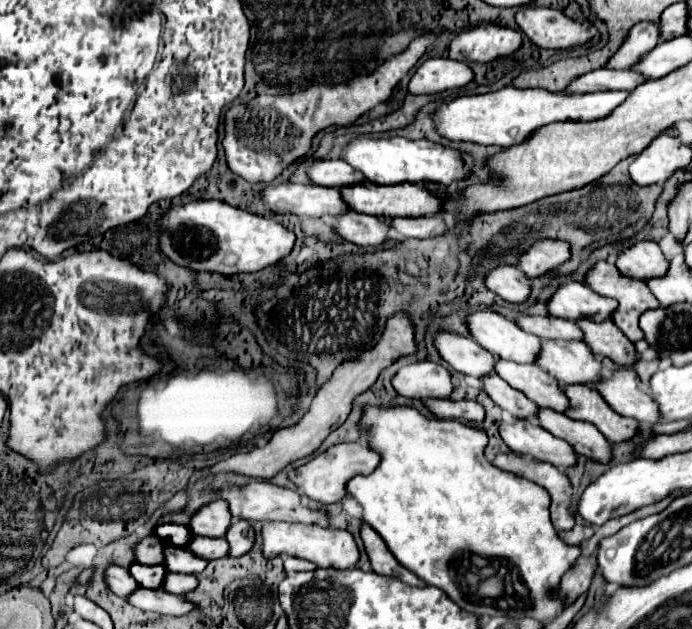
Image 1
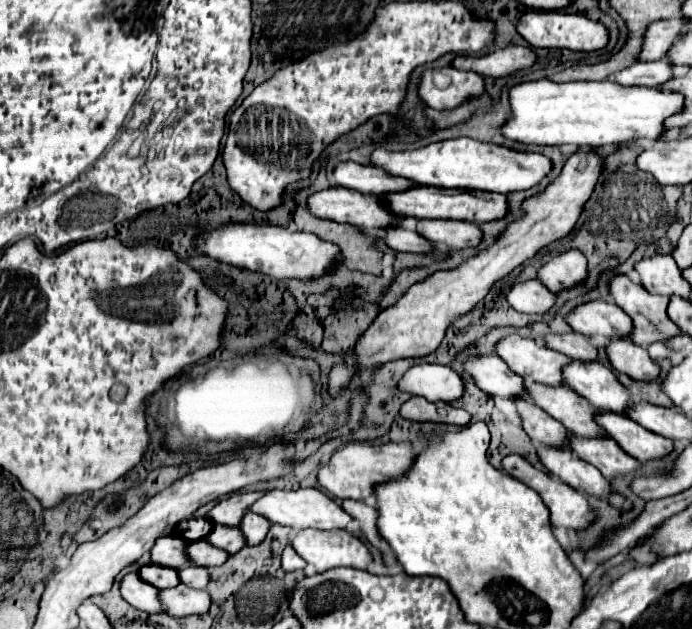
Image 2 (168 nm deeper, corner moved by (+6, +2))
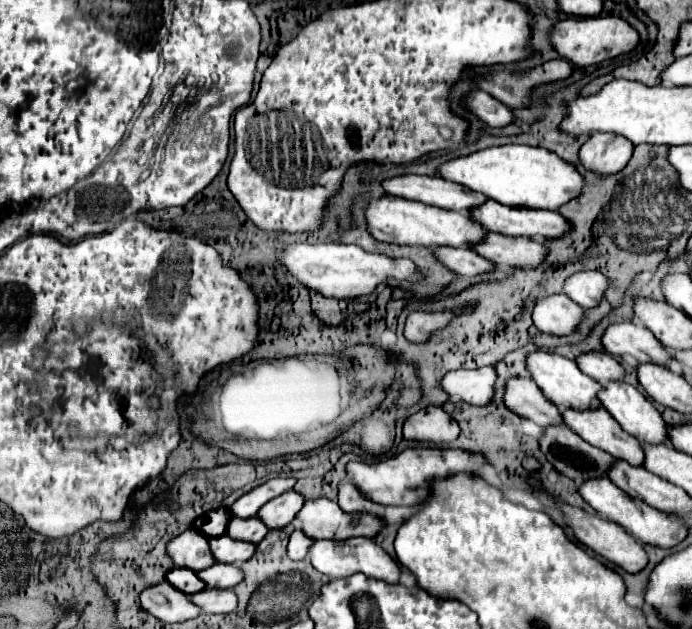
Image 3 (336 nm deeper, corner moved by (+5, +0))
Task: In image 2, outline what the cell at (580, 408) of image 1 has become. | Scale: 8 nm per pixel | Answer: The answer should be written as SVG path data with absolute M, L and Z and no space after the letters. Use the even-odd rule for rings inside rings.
M601 412L597 416L597 422L609 432L613 440L635 460L647 462L647 460L659 460L665 458L667 454L673 452L673 442L645 430L637 422L633 422L627 416L611 414L611 412Z

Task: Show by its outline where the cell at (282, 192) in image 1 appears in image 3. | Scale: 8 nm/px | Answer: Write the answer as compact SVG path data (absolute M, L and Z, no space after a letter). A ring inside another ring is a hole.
M394 196L368 200L364 208L364 218L372 238L382 242L396 242L396 244L462 246L462 244L472 244L474 240L480 240L482 232L486 232L484 228L480 228L480 224L474 224L474 220L466 220L466 214L462 212L444 210L438 206L420 204L414 200L394 198Z

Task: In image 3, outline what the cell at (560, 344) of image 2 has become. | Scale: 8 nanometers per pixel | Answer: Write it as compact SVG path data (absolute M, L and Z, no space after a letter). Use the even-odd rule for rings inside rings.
M582 352L576 356L576 364L582 372L592 376L596 382L622 380L622 366L606 352Z

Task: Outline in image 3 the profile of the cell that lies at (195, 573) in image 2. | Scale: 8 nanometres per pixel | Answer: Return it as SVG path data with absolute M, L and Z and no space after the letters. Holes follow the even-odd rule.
M214 564L196 574L206 588L234 588L234 584L242 580L242 570L234 564Z

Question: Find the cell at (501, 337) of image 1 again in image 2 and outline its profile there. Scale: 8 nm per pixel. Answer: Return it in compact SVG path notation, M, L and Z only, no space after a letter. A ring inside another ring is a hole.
M517 334L497 344L497 356L527 382L541 382L547 386L563 386L561 370L571 362L571 358Z

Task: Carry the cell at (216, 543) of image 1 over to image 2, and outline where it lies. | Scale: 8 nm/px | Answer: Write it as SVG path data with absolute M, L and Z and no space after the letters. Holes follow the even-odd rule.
M215 526L205 540L229 554L235 554L245 546L245 534L241 534L241 528L237 526Z

